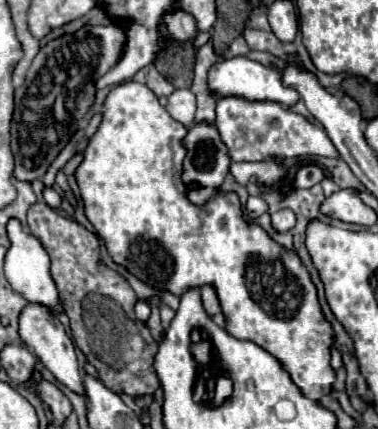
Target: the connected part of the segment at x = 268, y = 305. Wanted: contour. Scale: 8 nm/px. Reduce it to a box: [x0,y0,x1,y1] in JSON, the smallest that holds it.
[75,81,335,401]

